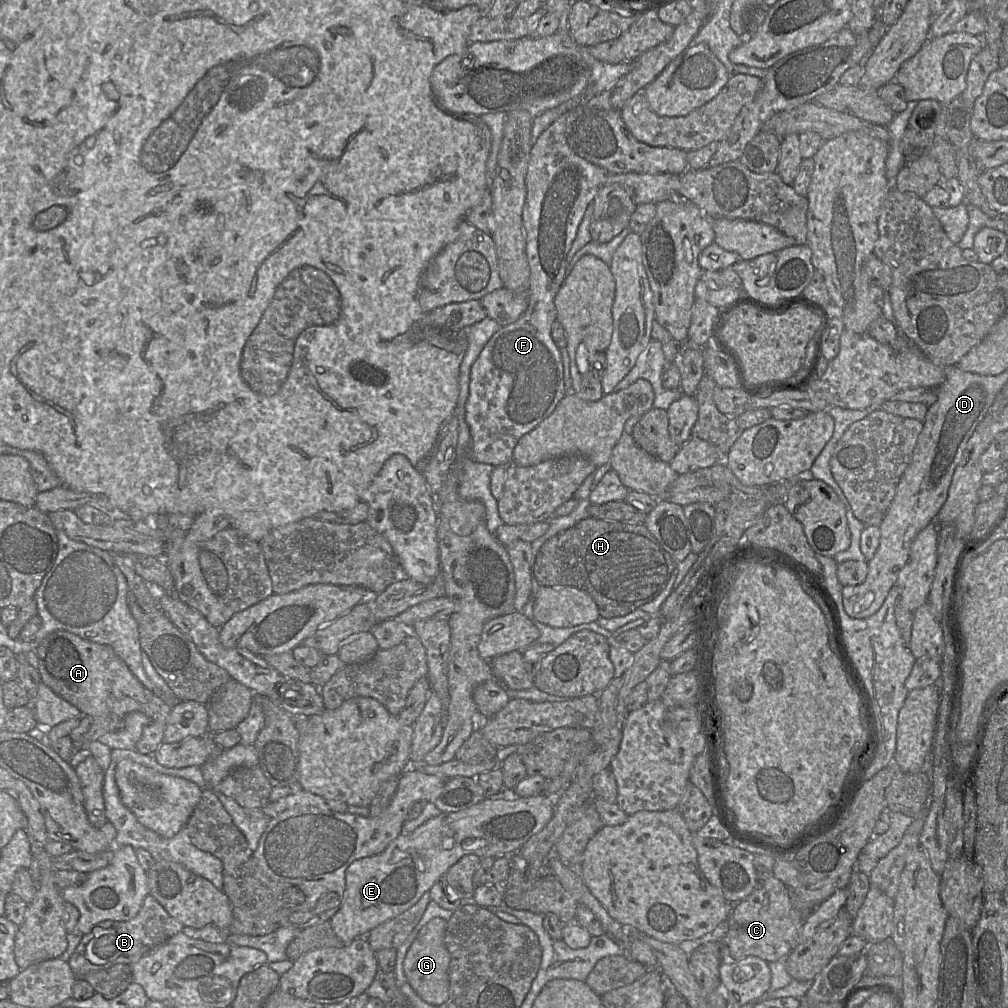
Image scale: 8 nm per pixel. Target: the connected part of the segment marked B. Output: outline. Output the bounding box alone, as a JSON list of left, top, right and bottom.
[68,895,184,979]

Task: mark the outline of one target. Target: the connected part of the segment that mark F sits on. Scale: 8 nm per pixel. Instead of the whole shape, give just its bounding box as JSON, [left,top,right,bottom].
[465,112,608,467]

